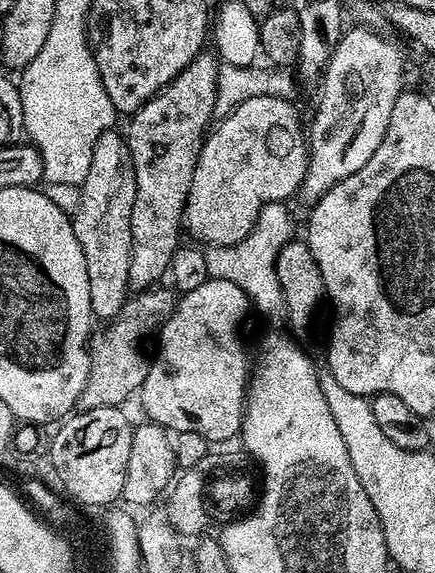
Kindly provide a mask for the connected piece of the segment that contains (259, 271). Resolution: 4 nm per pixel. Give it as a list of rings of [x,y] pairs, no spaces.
[[[285,202],[270,203],[258,215],[252,231],[238,243],[212,245],[205,252],[205,261],[211,279],[231,281],[240,286],[250,297],[251,304],[273,319],[276,323],[287,322],[286,302],[280,289],[280,277],[276,277],[276,257],[285,243],[291,242],[294,231],[294,219],[286,208]]]

